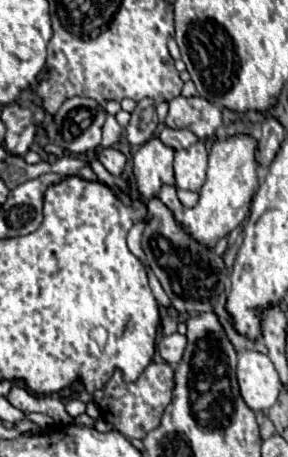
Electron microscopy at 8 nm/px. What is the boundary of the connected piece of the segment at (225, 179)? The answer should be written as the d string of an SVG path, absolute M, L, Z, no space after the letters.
M234 134L224 140L214 140L208 156L208 178L200 190L200 200L194 208L182 206L182 202L176 196L176 186L162 186L158 198L170 206L178 222L182 222L184 230L190 232L190 236L198 242L206 242L210 248L214 244L230 234L234 228L242 224L250 210L252 194L258 186L258 160L256 160L256 142L248 134Z

